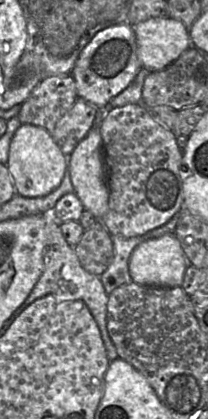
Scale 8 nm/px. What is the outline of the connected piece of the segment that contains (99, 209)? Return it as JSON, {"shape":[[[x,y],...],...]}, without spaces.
{"shape":[[[94,125],[68,156],[68,171],[84,209],[101,220],[108,210],[109,189],[99,125]]]}

